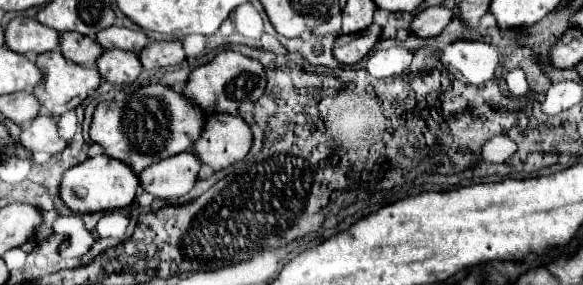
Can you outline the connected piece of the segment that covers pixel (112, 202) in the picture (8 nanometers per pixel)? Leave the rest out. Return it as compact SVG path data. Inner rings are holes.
M94 156L64 172L58 196L72 212L92 214L92 212L128 208L136 196L136 188L138 188L138 174L134 174L124 162L106 156Z

